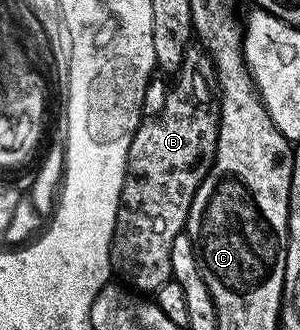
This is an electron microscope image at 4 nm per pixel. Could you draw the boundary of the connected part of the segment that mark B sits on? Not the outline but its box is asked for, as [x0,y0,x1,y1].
[110,46,222,294]

